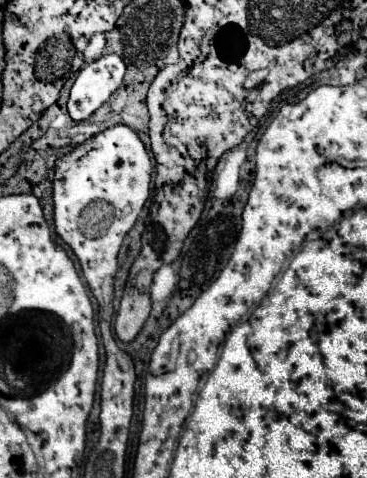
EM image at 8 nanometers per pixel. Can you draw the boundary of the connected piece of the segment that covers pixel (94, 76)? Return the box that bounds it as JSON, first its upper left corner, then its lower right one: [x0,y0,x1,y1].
[68,55,126,121]

